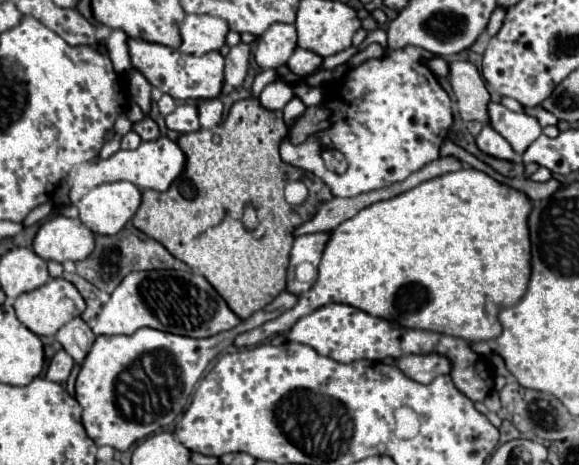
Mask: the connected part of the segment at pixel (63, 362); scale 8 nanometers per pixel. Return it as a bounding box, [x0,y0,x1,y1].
[47,349,75,383]

